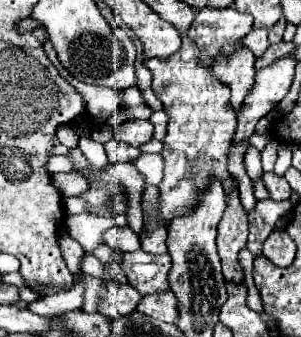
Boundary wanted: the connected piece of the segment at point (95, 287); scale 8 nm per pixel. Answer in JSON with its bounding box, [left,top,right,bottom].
[75,272,103,312]

